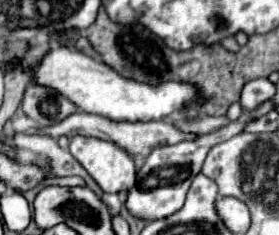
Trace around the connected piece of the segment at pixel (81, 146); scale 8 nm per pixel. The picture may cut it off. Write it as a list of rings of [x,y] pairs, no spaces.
[[[76,135],[70,139],[70,153],[96,179],[102,191],[120,193],[136,185],[134,159],[110,141]]]

